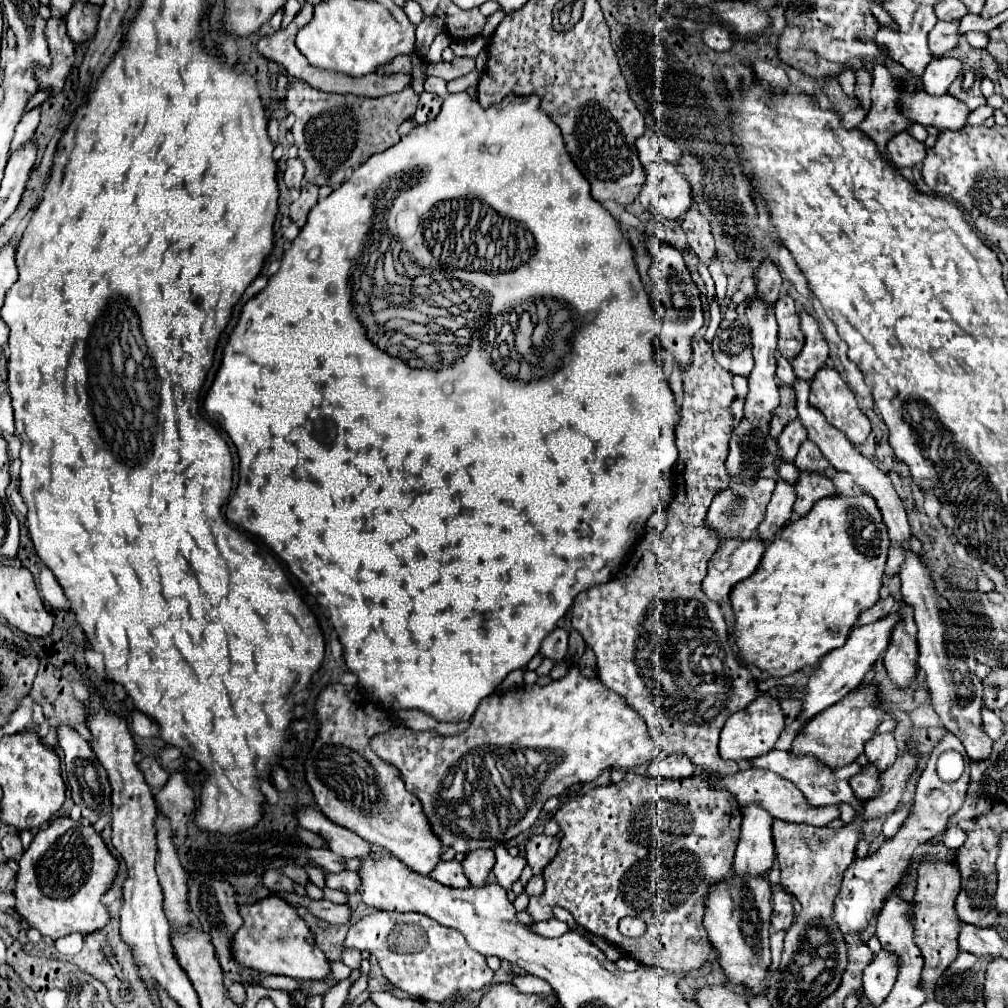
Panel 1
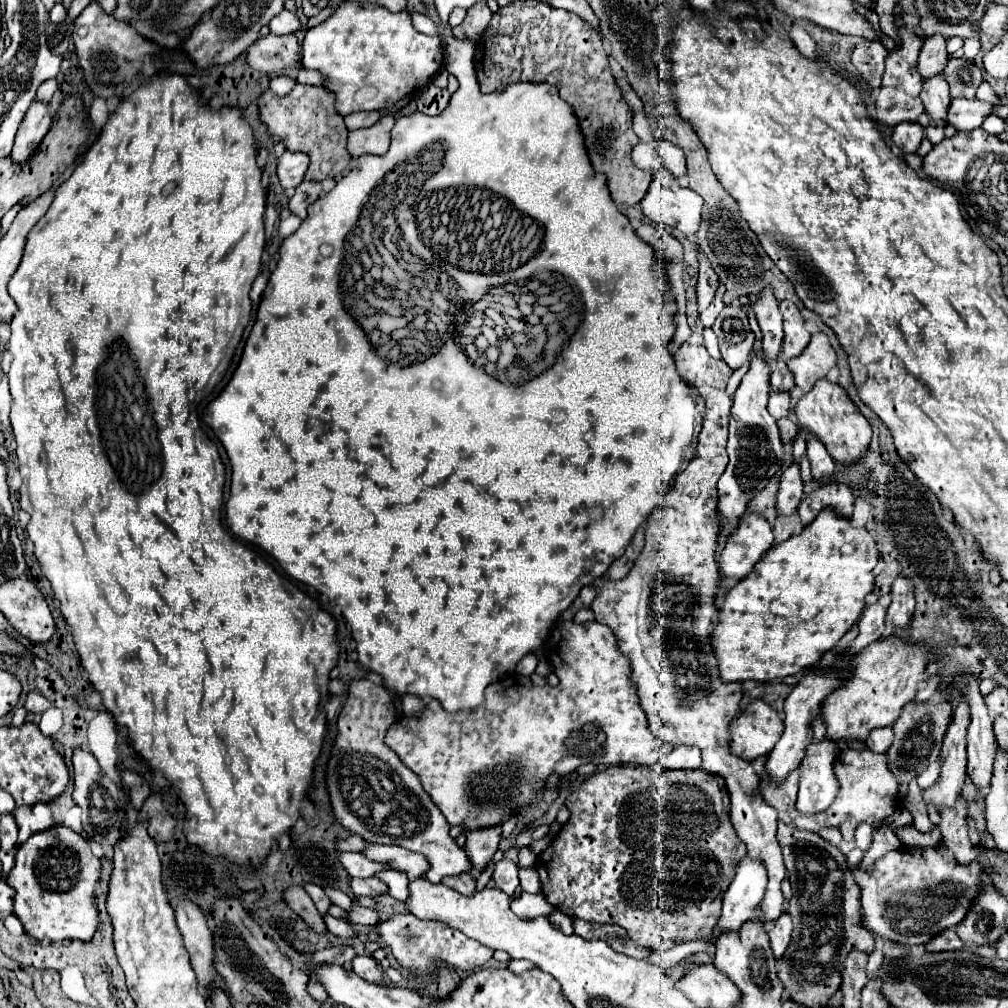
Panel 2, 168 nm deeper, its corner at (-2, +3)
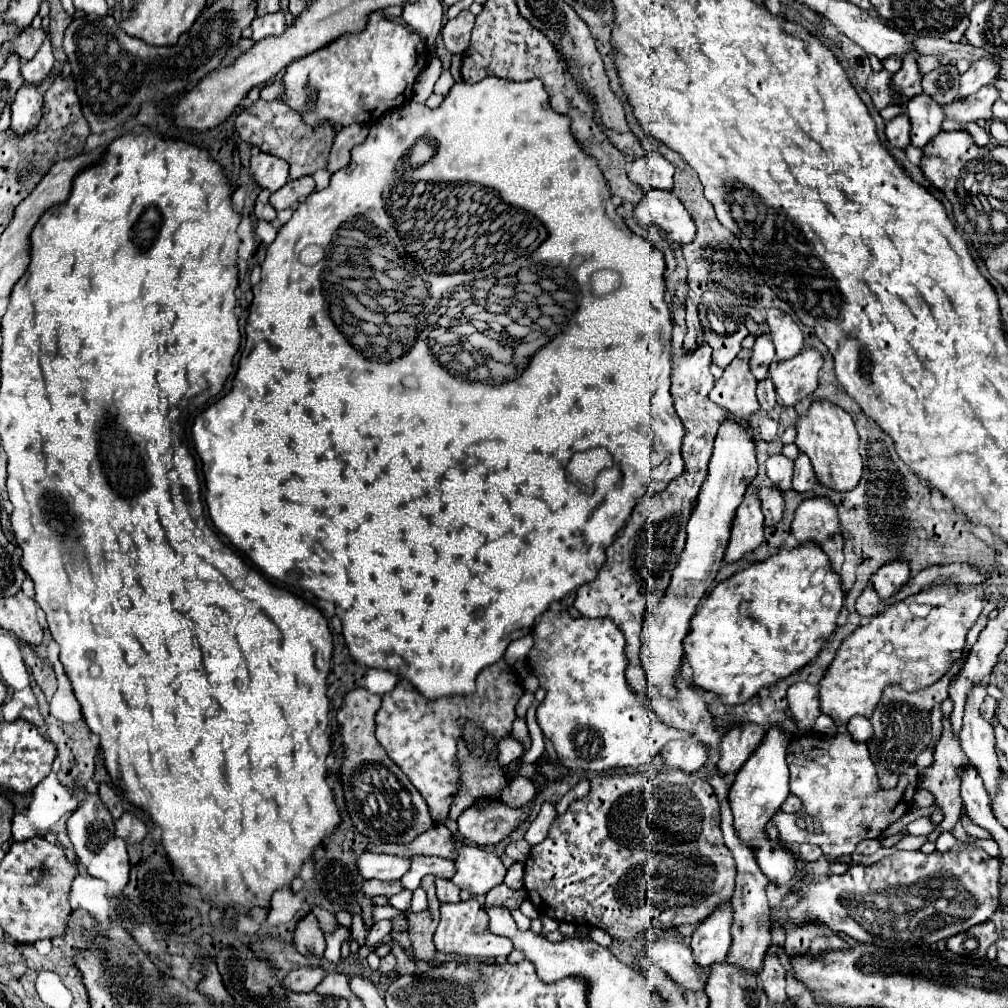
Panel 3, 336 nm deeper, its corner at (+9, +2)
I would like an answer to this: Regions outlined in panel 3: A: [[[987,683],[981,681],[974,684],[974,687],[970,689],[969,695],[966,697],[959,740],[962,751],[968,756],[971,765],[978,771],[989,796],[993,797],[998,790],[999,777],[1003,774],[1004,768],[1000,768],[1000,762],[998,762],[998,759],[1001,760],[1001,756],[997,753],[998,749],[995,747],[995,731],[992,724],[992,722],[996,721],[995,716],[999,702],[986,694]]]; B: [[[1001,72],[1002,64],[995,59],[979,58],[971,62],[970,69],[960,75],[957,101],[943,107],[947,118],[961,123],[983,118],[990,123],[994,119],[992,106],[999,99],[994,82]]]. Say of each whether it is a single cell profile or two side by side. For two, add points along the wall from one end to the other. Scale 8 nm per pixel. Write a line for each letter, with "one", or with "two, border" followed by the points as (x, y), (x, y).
A: two, border (986, 694), (978, 710), (987, 721), (991, 722)
B: two, border (993, 83), (983, 85), (965, 99), (957, 101)

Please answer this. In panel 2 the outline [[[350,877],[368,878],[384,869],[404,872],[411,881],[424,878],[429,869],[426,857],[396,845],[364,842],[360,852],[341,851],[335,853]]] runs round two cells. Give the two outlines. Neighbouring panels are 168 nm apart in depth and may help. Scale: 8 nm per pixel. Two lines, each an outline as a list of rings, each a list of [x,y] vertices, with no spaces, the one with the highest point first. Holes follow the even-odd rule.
[[[364,842],[364,848],[360,852],[367,859],[385,864],[389,869],[404,872],[411,881],[424,878],[429,869],[426,857],[396,845]]]
[[[341,851],[335,854],[351,878],[373,877],[377,872],[388,869],[385,864],[367,859],[361,852]]]

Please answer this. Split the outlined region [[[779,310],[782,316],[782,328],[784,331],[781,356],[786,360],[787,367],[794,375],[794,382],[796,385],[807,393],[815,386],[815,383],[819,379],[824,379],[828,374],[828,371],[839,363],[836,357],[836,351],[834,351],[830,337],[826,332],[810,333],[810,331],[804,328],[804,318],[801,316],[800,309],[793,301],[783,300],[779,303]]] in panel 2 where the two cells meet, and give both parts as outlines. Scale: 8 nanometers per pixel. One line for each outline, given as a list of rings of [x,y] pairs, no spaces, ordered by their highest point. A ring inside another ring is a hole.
[[[788,300],[780,301],[779,310],[784,331],[780,354],[784,360],[789,360],[803,352],[811,340],[812,333],[804,328],[804,318],[796,303]]]
[[[826,332],[812,334],[803,352],[786,360],[787,367],[794,375],[794,382],[804,393],[810,391],[817,380],[824,379],[828,371],[839,363],[829,338]]]

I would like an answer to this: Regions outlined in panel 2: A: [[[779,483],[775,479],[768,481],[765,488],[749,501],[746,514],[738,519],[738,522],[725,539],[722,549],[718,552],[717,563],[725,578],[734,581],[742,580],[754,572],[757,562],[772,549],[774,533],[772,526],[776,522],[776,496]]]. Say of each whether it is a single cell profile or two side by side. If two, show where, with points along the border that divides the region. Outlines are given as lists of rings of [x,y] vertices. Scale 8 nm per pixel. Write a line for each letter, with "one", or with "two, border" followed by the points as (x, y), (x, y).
A: two, border (746, 512), (761, 514), (772, 525)

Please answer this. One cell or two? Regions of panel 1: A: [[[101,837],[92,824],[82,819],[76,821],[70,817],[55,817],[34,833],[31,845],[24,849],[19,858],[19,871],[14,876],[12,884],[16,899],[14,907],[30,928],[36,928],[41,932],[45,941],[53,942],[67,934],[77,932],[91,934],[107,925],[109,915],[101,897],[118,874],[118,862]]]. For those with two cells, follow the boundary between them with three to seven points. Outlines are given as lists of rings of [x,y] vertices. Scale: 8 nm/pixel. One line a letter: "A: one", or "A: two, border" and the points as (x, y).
A: one

